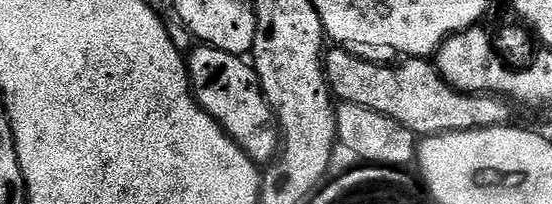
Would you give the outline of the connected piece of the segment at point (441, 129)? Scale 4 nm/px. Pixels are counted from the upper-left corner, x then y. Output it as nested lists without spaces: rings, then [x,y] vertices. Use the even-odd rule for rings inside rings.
[[[328,49],[323,56],[323,75],[332,95],[340,103],[359,105],[391,117],[416,136],[484,130],[506,126],[512,121],[512,107],[507,99],[498,94],[466,94],[454,90],[428,59],[409,58],[400,61],[400,66],[378,66],[375,62],[354,58],[350,49],[331,49],[335,50]]]

